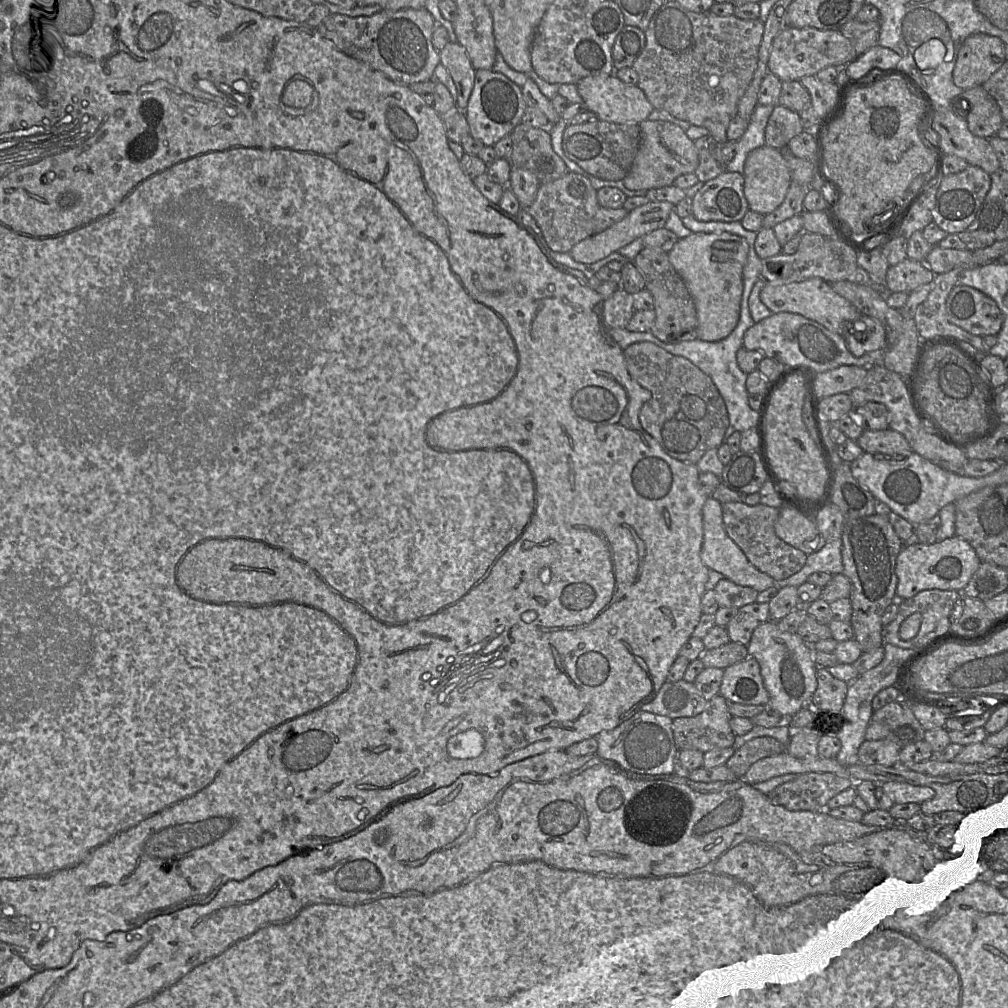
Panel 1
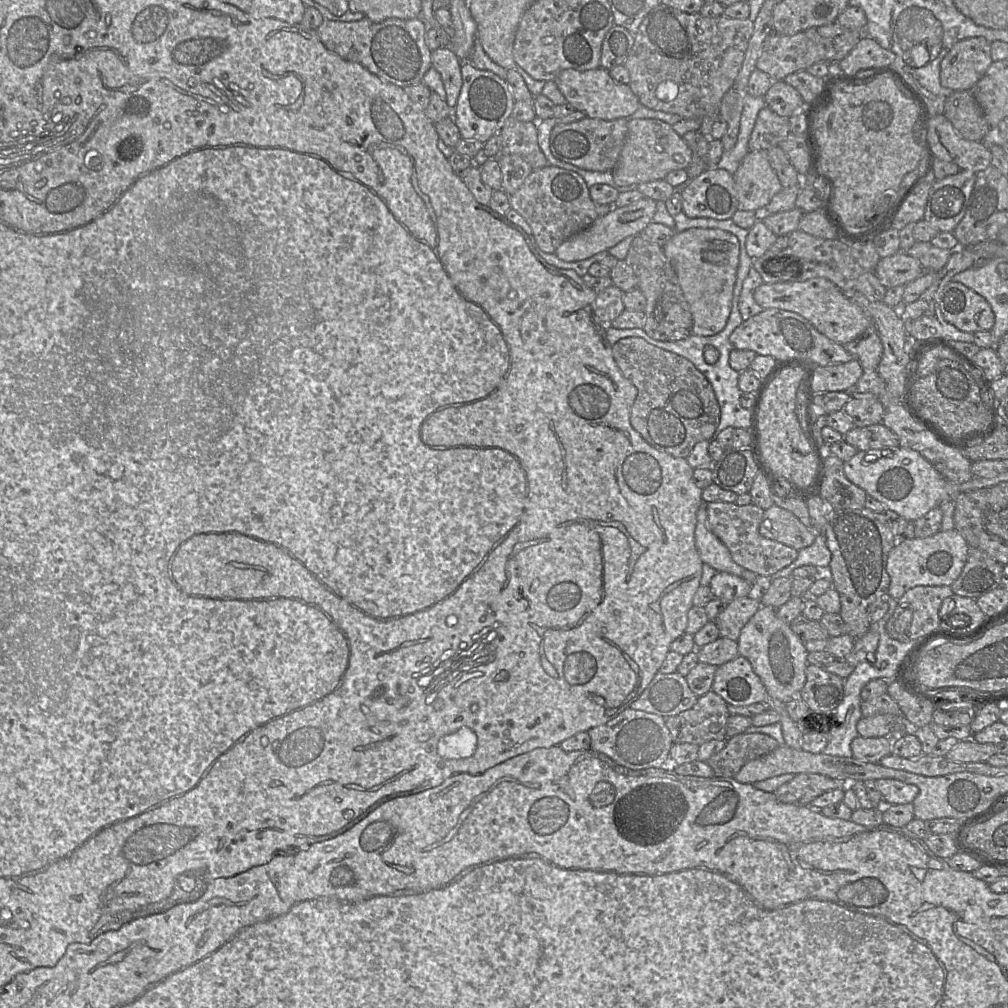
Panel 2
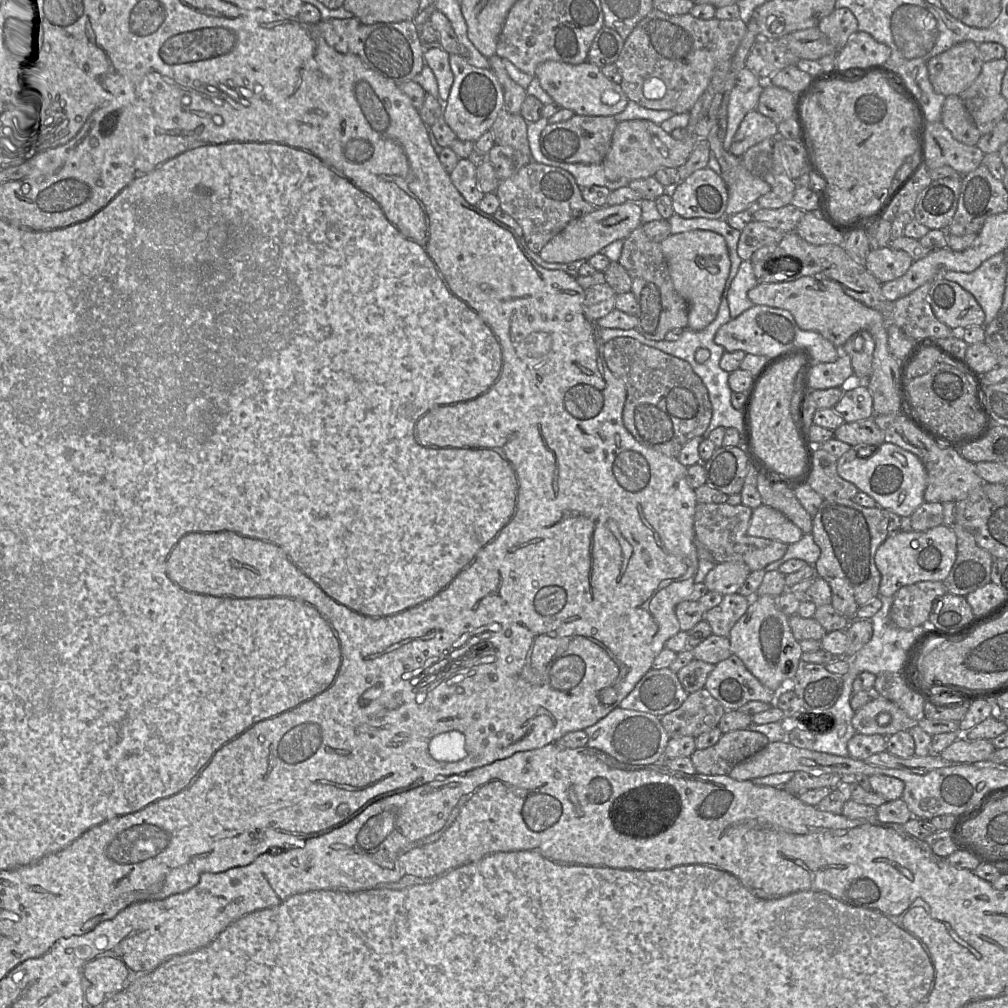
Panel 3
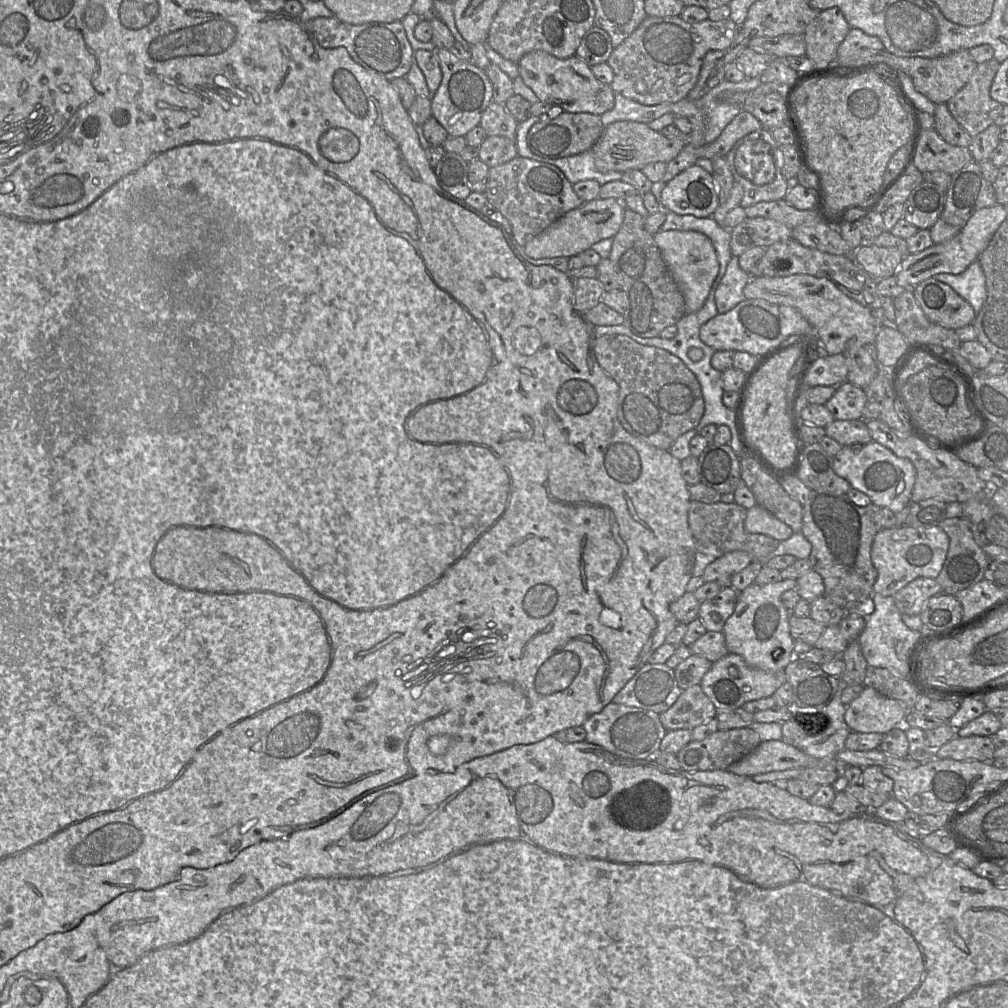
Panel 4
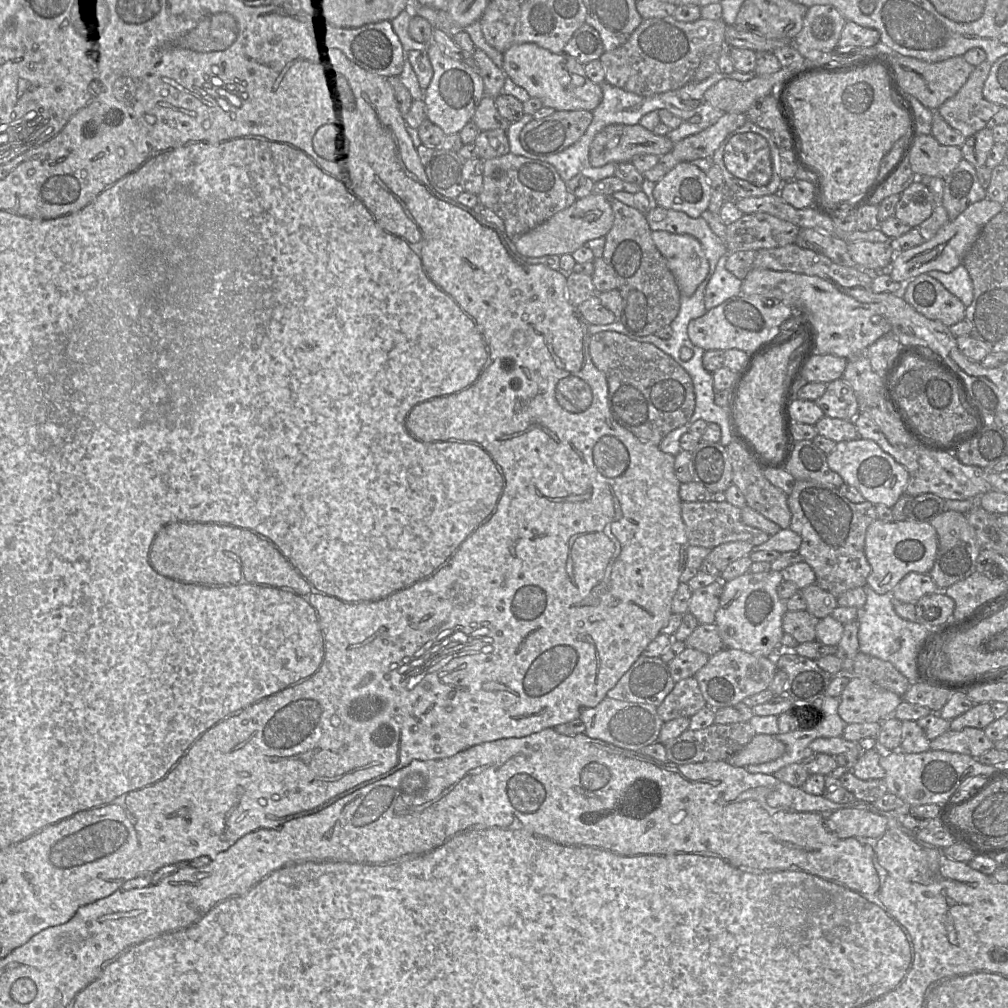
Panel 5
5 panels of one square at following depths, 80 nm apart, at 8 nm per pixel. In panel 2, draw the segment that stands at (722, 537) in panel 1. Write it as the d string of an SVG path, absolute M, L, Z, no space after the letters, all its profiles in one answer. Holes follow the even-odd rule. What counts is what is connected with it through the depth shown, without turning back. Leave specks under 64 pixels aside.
M702 503L700 505L695 528L695 544L702 562L716 571L727 572L746 580L750 584L754 583L758 575L735 563L729 549L709 530L707 504Z

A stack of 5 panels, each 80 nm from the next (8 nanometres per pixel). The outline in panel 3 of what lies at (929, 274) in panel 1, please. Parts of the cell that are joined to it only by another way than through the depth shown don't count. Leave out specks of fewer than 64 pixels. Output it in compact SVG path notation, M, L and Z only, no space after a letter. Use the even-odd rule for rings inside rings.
M887 246L871 249L864 266L879 282L885 283L902 277L913 262L906 252Z

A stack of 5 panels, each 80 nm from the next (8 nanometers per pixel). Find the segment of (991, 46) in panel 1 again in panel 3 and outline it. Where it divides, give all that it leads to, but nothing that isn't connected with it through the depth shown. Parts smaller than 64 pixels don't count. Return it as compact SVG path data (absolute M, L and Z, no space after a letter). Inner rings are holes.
M964 41L927 62L929 80L946 97L960 95L979 76L983 64L979 44Z

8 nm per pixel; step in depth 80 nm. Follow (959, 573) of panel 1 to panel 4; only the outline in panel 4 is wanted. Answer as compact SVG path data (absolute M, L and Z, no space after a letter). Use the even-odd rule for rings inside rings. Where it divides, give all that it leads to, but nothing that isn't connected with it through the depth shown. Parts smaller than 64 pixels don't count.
M938 526L883 528L874 537L870 556L876 570L873 592L893 596L916 578L932 578L941 572L949 548L948 535Z

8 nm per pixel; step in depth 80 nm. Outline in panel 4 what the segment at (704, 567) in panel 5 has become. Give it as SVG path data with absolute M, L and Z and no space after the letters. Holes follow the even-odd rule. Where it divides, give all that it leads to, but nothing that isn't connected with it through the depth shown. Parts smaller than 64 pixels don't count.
M733 551L714 559L704 570L704 582L716 582L721 588L731 586L732 577L746 568L752 557L744 551Z

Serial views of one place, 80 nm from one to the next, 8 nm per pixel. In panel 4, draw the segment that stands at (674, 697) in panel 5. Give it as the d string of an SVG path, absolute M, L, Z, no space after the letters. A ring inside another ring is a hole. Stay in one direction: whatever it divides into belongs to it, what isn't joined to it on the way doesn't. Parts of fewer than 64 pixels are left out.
M700 684L684 689L676 702L659 714L666 731L694 729L709 722L718 714L711 700L705 695Z

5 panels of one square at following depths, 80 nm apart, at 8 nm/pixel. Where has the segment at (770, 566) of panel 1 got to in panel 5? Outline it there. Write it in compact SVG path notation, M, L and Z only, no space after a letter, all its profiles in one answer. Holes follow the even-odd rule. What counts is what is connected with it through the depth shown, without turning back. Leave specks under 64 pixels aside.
M682 502L681 516L689 545L700 546L712 550L729 542L744 541L757 546L768 541L770 536L742 523L741 509L728 502Z

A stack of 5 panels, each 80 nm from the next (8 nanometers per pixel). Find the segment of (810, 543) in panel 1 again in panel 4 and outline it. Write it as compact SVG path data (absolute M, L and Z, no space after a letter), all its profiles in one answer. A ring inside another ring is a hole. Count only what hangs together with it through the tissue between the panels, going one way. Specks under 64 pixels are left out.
M758 505L747 509L744 529L748 533L763 534L779 542L787 540L794 533L788 525Z

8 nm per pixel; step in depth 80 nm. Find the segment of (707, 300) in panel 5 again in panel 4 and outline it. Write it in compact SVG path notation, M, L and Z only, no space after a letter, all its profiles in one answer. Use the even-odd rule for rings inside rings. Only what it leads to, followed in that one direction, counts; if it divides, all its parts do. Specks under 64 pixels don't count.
M732 256L726 272L719 282L714 301L719 313L725 313L745 300L743 289L750 281L751 275L746 273L738 264L738 257Z

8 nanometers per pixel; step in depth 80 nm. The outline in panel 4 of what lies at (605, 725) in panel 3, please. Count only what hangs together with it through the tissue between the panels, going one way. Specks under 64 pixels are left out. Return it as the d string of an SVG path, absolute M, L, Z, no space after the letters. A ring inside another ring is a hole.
M610 702L600 712L589 716L582 727L586 732L585 741L599 745L617 756L634 760L655 761L667 732L656 712L615 702Z

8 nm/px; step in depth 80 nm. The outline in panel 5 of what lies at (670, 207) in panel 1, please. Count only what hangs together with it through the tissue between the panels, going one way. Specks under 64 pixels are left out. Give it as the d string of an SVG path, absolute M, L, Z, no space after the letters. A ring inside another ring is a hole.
M592 194L577 199L570 207L512 241L515 250L527 257L571 254L590 240L605 237L614 221L610 198Z

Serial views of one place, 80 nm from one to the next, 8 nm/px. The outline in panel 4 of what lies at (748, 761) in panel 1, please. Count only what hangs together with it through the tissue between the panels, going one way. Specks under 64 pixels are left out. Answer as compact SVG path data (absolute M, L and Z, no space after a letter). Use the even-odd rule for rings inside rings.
M751 727L717 730L703 740L690 741L676 757L684 771L727 770L761 742L760 736Z

